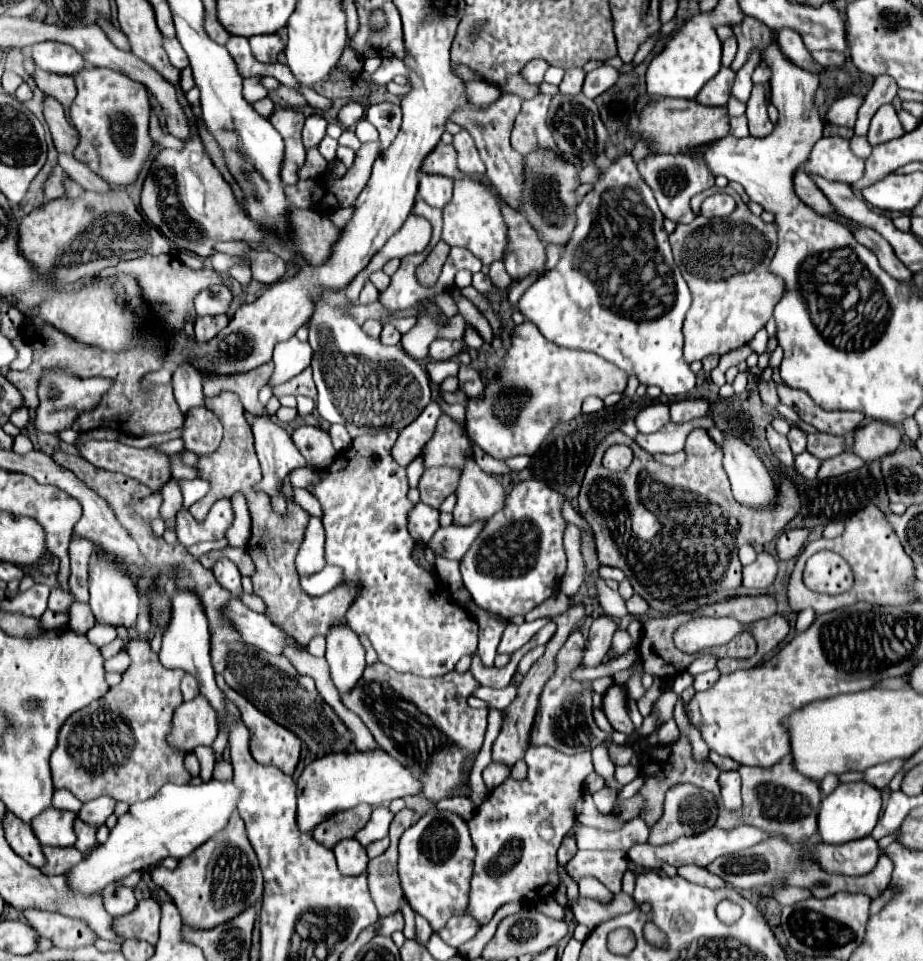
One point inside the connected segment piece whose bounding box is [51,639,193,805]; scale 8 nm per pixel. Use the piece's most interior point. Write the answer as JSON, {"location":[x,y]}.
{"location":[117,746]}

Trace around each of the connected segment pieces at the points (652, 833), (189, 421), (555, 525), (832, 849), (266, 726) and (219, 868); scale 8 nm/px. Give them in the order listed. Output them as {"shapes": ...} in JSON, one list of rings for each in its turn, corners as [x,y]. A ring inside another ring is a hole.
{"shapes":[[[[691,783],[673,785],[665,793],[663,817],[653,827],[649,827],[649,845],[667,845],[667,843],[675,843],[679,837],[699,835],[709,829],[709,823],[711,827],[715,827],[717,815],[719,815],[719,801],[713,793],[693,787]]],[[[197,407],[197,411],[191,411],[189,417],[185,417],[183,427],[185,449],[197,455],[215,453],[223,439],[223,425],[219,417],[209,409]]],[[[533,479],[523,481],[515,485],[513,491],[507,495],[505,507],[487,521],[485,531],[481,531],[481,535],[473,543],[473,549],[469,549],[465,553],[465,559],[461,559],[463,583],[469,589],[473,601],[481,609],[505,617],[525,615],[527,611],[549,599],[559,589],[559,581],[567,567],[565,549],[563,549],[563,529],[567,521],[561,517],[563,499],[565,499],[563,495],[557,495],[557,491],[549,489],[541,481],[533,481]]],[[[869,835],[867,839],[849,841],[845,845],[821,843],[821,857],[817,855],[815,861],[821,863],[821,867],[825,867],[827,871],[859,877],[873,871],[879,857],[881,857],[879,843]]],[[[217,675],[217,685],[219,685],[219,689],[239,707],[239,711],[241,711],[243,723],[245,723],[245,727],[247,727],[249,733],[251,733],[249,751],[251,751],[253,759],[255,759],[257,763],[275,765],[275,767],[279,767],[285,775],[293,775],[293,771],[295,771],[295,767],[297,767],[297,763],[299,763],[299,755],[301,755],[301,739],[299,739],[293,731],[289,731],[287,727],[275,723],[271,717],[267,717],[267,715],[261,713],[257,707],[253,707],[245,697],[237,695],[231,687],[227,687],[227,683],[225,683],[225,679],[223,679],[221,675]]],[[[233,813],[233,819],[225,831],[213,835],[205,847],[197,847],[197,851],[183,857],[177,869],[151,871],[151,879],[171,895],[183,921],[187,925],[197,925],[199,929],[209,929],[217,923],[223,923],[225,919],[233,919],[233,915],[239,915],[245,911],[245,907],[255,905],[263,895],[259,861],[237,813]]]]}

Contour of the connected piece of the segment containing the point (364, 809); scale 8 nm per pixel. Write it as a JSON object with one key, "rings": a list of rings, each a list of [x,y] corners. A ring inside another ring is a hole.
{"rings":[[[359,805],[357,809],[335,813],[333,817],[325,819],[323,823],[319,823],[313,829],[313,839],[317,843],[333,849],[337,841],[341,841],[345,837],[355,837],[355,833],[365,827],[365,823],[371,817],[371,809],[373,807],[369,807],[369,805]]]}

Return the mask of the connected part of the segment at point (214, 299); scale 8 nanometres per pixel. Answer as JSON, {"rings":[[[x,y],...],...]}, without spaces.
{"rings":[[[213,285],[195,297],[195,315],[219,315],[227,313],[233,293],[227,285]]]}

